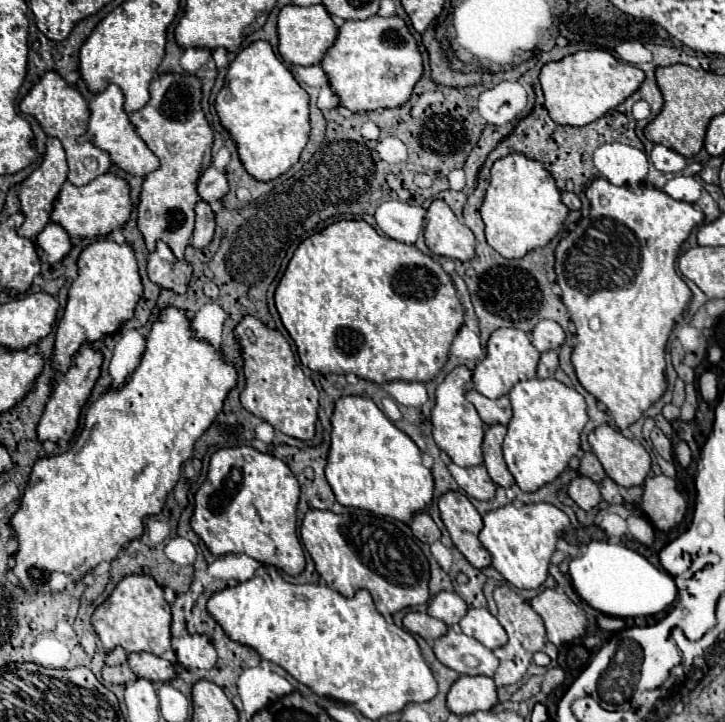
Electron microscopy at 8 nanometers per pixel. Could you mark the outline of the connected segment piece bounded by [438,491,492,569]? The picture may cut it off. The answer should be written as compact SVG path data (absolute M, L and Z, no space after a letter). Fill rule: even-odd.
M448 491L438 501L440 517L456 545L456 549L476 567L486 569L492 559L484 545L478 541L478 533L482 531L482 517L476 507L468 501L466 495Z

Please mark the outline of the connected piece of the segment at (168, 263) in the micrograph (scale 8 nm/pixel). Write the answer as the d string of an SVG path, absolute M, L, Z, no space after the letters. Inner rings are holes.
M158 241L148 259L148 277L152 283L164 289L186 293L188 281L192 277L192 265L186 259L176 259L172 249L164 241Z

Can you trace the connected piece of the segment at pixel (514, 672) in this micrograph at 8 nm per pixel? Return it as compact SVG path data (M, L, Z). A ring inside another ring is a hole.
M500 585L494 589L494 601L498 605L498 621L502 623L502 627L506 629L508 633L508 645L504 647L498 647L494 649L494 655L498 657L500 665L496 669L496 675L494 675L494 683L498 687L502 685L512 685L512 683L518 683L530 661L532 661L532 655L536 651L542 651L544 649L544 643L546 643L546 629L544 629L544 623L542 623L542 617L530 607L528 601L524 601L520 595L516 595L508 585Z

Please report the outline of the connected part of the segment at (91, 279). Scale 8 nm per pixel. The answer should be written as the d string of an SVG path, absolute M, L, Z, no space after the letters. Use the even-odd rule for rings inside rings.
M94 241L78 257L78 277L70 287L64 315L58 323L54 343L54 369L66 373L74 353L86 341L100 341L106 335L114 335L126 321L132 319L136 303L142 299L142 281L138 263L130 243L116 241Z

